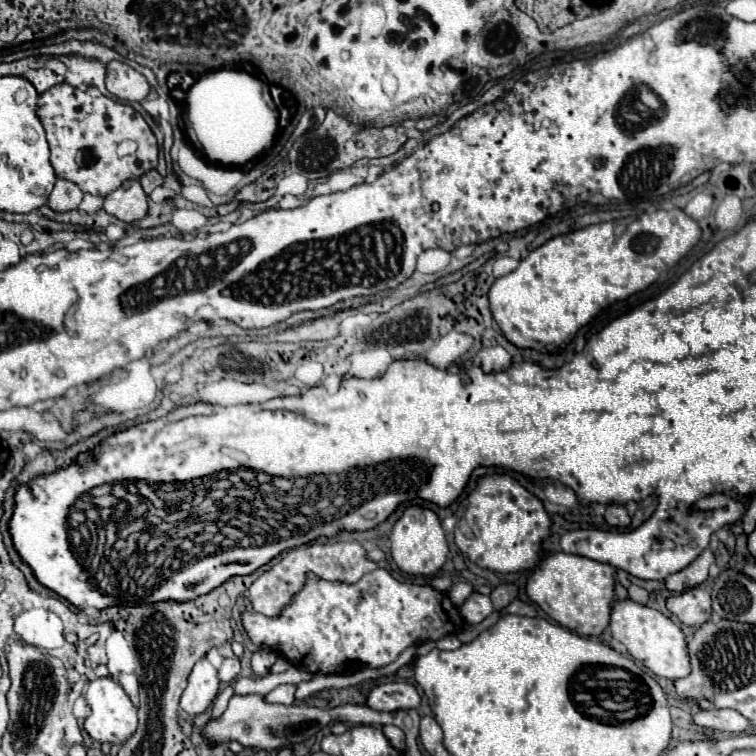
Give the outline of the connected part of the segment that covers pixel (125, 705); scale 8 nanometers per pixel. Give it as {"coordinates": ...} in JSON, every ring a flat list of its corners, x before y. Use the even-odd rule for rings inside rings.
{"coordinates":[[100,677,100,679,92,679,88,683,88,691,86,691,86,699,90,703,90,717,86,717,84,721,84,729,88,731,88,735,98,741,98,743,114,743,120,745,124,741,128,741,128,737,132,737,132,733,136,731,138,725,138,715,136,715,136,707,132,705,132,701,128,699,128,695,124,693,124,689,120,687,118,681,114,681,112,677]]}

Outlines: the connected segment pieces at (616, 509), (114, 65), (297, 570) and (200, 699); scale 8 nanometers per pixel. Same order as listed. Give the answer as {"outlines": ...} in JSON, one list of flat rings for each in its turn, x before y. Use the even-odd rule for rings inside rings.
{"outlines":[[[608,505,604,519,612,527,628,527,630,525,630,517,628,517,626,509,620,505]],[[110,61,108,63,108,75,106,75,106,89,128,103,134,101,144,101,150,85,144,79,144,75,140,75,138,71,134,71,130,65,122,63,122,61]],[[356,541,324,543,324,545,310,543,310,545,294,547,286,551,286,555,270,571,266,571,258,581,252,583,250,601,256,613,264,613,266,617,276,617,276,613,280,613,280,609,284,609,284,605,288,605,288,601,292,601,292,597,300,593,300,589,304,589,304,581,308,579,308,573,316,573,316,577,324,581,340,581,354,585,356,581,360,581,360,577,372,573,376,567,378,567,376,563,366,559,366,551]],[[200,659,188,677,188,687,182,693,180,707,188,715,196,717,212,705,214,697,218,695,218,689,220,689,218,671,212,667,208,659]]]}

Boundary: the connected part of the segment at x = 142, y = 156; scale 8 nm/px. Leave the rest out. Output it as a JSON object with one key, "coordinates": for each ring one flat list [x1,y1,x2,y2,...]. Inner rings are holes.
{"coordinates":[[60,83,38,97,36,115,44,125,50,143,50,161,60,179,76,183,84,193,106,197,124,181,138,181,148,169,158,165,158,143,144,117,130,105,110,97,90,97,68,83],[122,141,138,143,134,155,118,157,116,145]]}

